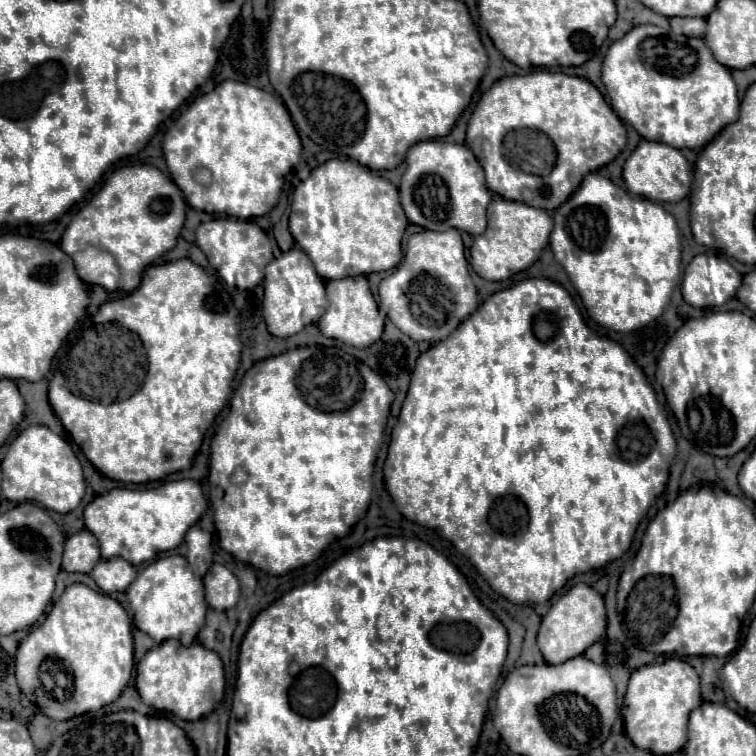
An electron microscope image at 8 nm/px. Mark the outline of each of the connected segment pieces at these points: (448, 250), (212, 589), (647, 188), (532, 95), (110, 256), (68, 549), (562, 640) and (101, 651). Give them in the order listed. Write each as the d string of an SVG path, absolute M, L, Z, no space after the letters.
M457 229L447 231L421 231L409 237L405 259L395 267L395 271L379 283L381 307L387 311L389 319L413 341L441 341L457 325L477 311L477 289L469 275L469 265L465 259L465 247Z
M211 565L209 573L203 577L205 583L205 599L209 607L215 611L227 611L235 607L239 599L239 581L237 577L223 565Z
M643 139L637 145L637 149L631 153L631 157L625 161L623 179L627 183L627 189L633 195L641 195L645 199L659 201L659 203L677 203L690 192L693 169L679 149L669 147L665 143Z
M551 71L503 77L493 83L493 87L479 99L469 119L465 139L465 145L469 145L485 171L487 189L503 199L521 201L545 211L553 211L563 205L579 187L583 175L611 163L623 151L625 143L627 135L621 119L605 103L603 95L593 83L581 77Z
M127 165L113 171L101 191L71 219L61 249L71 255L77 275L107 291L133 291L143 271L175 247L187 203L179 187L153 165Z
M87 529L67 537L63 553L63 569L69 573L89 573L99 563L99 543Z
M577 583L571 587L563 597L559 597L557 603L551 605L547 615L541 621L539 635L537 635L537 645L539 651L543 653L545 661L551 665L563 663L575 655L585 653L589 645L595 641L603 639L605 635L605 605L603 597L589 585Z
M79 583L65 589L45 621L21 641L15 655L19 689L55 721L113 703L129 683L133 665L131 621L125 609L109 595Z

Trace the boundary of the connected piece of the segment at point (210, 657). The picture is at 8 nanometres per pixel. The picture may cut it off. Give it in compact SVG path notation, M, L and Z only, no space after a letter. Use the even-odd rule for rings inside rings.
M163 641L155 649L147 651L137 663L135 687L145 705L159 711L169 711L183 721L197 721L211 713L223 697L223 663L215 651L209 651L201 643L183 647L177 641Z

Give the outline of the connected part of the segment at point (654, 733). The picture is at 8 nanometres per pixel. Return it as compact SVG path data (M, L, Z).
M667 659L663 663L643 665L637 669L625 693L623 703L624 728L627 737L639 747L657 755L671 755L685 747L687 717L701 705L699 675L681 659Z

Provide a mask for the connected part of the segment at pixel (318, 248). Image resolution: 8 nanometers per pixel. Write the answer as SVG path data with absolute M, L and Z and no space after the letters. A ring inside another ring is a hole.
M331 159L319 165L311 177L299 183L293 191L289 231L299 249L313 261L317 275L325 281L343 279L347 275L369 275L375 271L393 269L401 261L401 237L407 227L397 187L375 175L371 169L355 163L353 159Z

